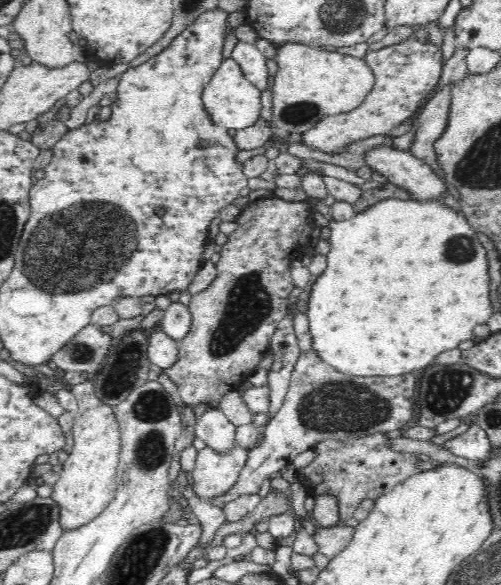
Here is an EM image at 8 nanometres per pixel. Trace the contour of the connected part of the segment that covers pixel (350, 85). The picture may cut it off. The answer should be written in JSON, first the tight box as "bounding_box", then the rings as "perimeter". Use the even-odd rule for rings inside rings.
{"bounding_box":[271,43,374,133],"perimeter":[[[283,43],[275,54],[277,72],[271,76],[272,125],[278,133],[297,133],[311,128],[324,116],[355,108],[374,83],[371,69],[353,55],[329,52],[305,43]]]}

